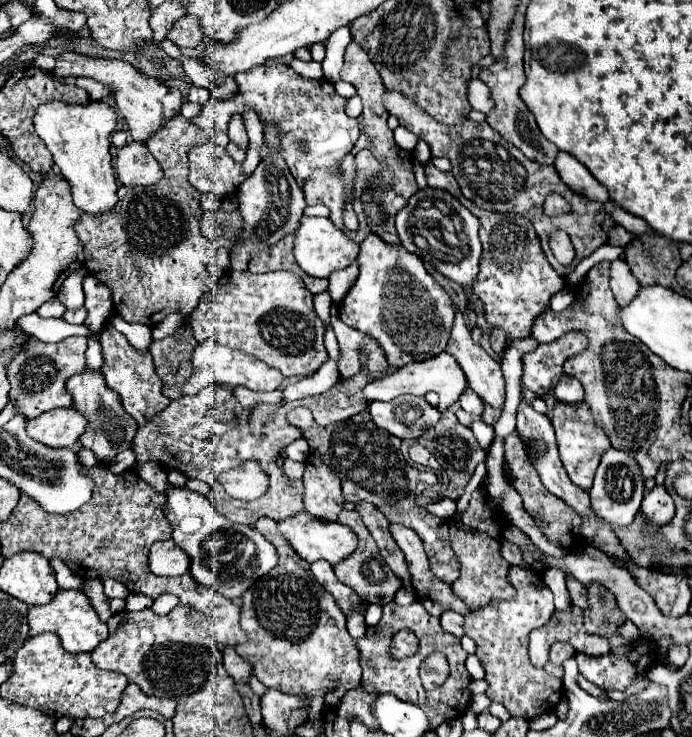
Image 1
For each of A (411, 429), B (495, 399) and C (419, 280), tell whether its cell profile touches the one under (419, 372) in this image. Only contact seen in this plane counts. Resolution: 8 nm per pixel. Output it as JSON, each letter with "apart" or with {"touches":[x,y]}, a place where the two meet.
{"A":{"touches":[397,396]},"B":{"touches":[460,366]},"C":{"touches":[421,361]}}

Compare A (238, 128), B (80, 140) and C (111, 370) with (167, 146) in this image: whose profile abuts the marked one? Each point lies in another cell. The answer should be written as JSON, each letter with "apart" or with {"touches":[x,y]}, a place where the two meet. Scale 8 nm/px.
{"A":{"touches":[234,143]},"B":{"touches":[110,208]},"C":{"touches":[158,376]}}

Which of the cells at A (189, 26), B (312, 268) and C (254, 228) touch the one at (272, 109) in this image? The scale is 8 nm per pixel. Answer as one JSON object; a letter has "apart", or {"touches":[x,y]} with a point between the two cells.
{"A":"apart","B":{"touches":[342,231]},"C":{"touches":[293,177]}}

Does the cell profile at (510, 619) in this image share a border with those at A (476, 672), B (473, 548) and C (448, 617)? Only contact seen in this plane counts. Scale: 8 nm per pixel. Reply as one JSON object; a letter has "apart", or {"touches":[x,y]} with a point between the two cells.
{"A":{"touches":[480,664]},"B":{"touches":[501,599]},"C":{"touches":[463,625]}}

